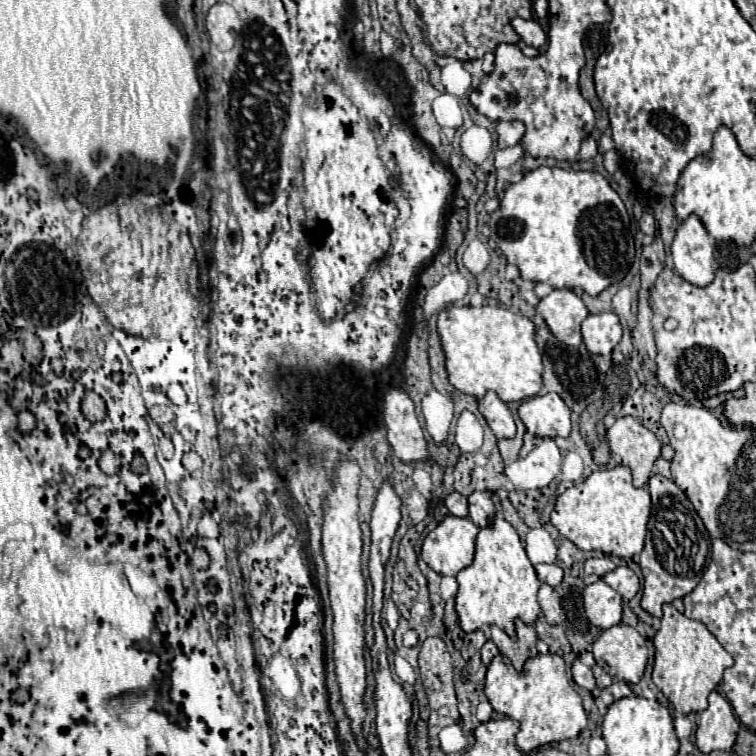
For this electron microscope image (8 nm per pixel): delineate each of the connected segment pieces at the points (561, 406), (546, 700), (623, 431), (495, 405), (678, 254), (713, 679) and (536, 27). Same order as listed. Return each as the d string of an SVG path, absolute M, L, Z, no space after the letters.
M544 394L528 398L520 404L520 420L532 436L568 438L572 430L570 408L558 394Z
M498 654L488 666L484 694L498 714L504 714L520 722L516 746L524 754L542 744L576 738L588 722L588 716L582 708L582 700L578 692L570 686L566 664L560 656L554 654L538 654L534 660L526 662L524 672L516 672L512 662L506 656Z
M624 416L610 426L608 444L616 462L632 470L634 486L646 488L652 476L652 466L662 452L662 442L656 434L644 428L636 418Z
M486 392L484 398L478 400L478 410L486 418L496 438L514 438L516 426L506 402L498 398L496 392Z
M696 214L678 222L670 254L676 272L690 284L706 286L714 278L714 238Z
M666 604L662 626L654 634L652 642L654 642L652 682L674 704L676 710L684 714L704 712L708 706L706 698L722 680L724 670L732 666L732 656L720 646L720 642L702 622L686 618L672 604Z
M516 18L516 20L512 20L512 24L514 24L514 30L518 32L518 36L522 38L524 44L534 46L534 48L540 48L540 46L546 44L546 34L536 20Z

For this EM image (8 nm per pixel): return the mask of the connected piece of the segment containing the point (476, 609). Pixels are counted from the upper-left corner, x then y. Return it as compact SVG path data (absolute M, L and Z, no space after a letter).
M496 518L490 528L482 528L478 532L476 558L468 568L458 572L456 580L456 612L462 630L468 634L494 624L514 636L516 618L520 618L524 624L534 624L540 614L540 604L536 598L540 580L532 562L526 556L518 532L504 518Z

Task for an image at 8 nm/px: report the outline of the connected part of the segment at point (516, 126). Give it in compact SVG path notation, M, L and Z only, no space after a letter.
M498 122L498 148L516 146L526 132L522 122Z

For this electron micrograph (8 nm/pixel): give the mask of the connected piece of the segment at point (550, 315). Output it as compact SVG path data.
M568 288L552 290L538 302L536 312L546 320L550 332L562 344L566 346L582 344L580 324L588 316L588 308L572 290Z

